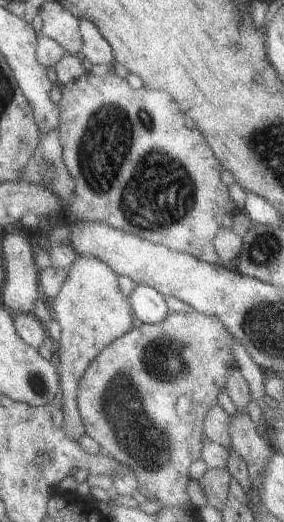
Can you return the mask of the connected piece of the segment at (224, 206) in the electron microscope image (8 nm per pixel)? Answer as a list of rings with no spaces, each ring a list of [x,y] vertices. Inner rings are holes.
[[[87,71],[83,77],[79,77],[79,81],[59,85],[59,89],[61,99],[55,103],[59,109],[59,143],[63,149],[63,163],[67,165],[75,185],[73,199],[65,207],[65,215],[75,223],[101,223],[145,241],[161,243],[169,249],[175,249],[177,253],[193,255],[199,261],[217,265],[219,257],[213,247],[213,237],[219,231],[231,229],[231,219],[239,213],[239,209],[231,201],[227,185],[223,185],[219,179],[223,169],[211,147],[205,143],[205,137],[201,131],[187,129],[183,125],[183,113],[177,101],[165,91],[145,87],[131,89],[127,79],[117,77],[113,71],[101,77]]]

